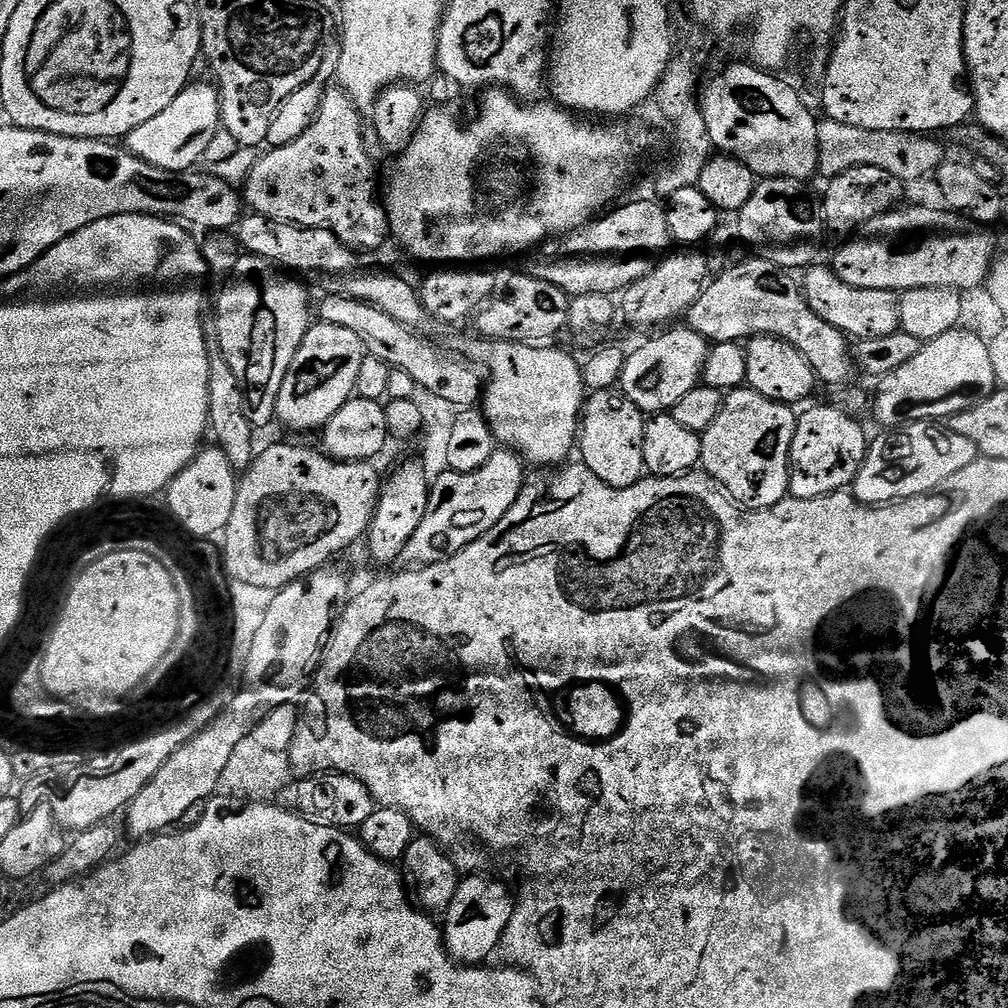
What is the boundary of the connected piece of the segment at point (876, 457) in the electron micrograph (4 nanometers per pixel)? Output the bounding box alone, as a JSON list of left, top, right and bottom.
[850,420,978,504]

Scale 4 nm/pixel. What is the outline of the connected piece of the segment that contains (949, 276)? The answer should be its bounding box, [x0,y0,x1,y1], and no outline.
[830,205,998,294]

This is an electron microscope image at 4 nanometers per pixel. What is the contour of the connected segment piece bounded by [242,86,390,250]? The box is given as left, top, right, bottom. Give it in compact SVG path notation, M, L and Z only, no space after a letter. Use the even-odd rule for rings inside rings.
M339 86L329 87L321 100L320 109L317 116L313 119L311 126L294 142L284 145L281 148L269 147L265 156L264 153L257 159L253 169L250 170L248 179L242 185L242 200L245 205L248 204L253 213L258 216L264 216L267 220L281 220L282 222L290 222L297 224L303 228L321 228L322 230L330 230L336 237L347 244L349 248L357 250L365 250L364 248L380 248L384 244L384 239L389 239L390 229L388 226L388 213L385 205L376 201L376 164L372 161L373 153L364 145L364 125L365 121L360 120L361 109L357 107L355 101L351 99Z

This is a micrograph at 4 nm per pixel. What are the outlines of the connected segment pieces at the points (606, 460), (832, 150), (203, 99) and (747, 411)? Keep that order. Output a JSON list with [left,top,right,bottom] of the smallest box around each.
[[578,388,646,488],[818,119,945,182],[126,83,220,172],[700,386,797,508]]

